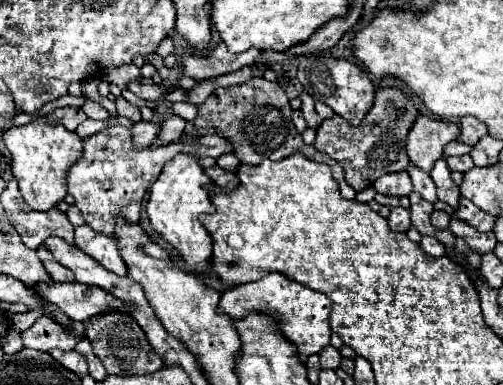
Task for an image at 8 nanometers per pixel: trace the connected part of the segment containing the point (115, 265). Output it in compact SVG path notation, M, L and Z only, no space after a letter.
M84 224L84 226L76 228L76 246L80 250L84 250L90 258L100 262L106 270L110 270L118 276L126 276L126 264L118 252L118 244L112 236L98 234Z

